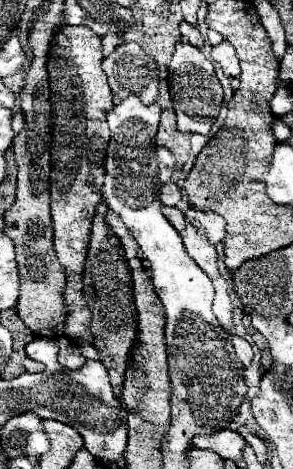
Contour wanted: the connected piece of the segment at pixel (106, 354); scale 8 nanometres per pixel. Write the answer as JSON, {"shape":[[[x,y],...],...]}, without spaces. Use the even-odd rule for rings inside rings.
{"shape":[[[99,202],[97,214],[93,218],[91,242],[89,242],[87,262],[85,262],[85,270],[83,270],[83,294],[85,294],[85,300],[93,314],[93,320],[91,320],[91,332],[95,338],[93,344],[101,356],[103,366],[109,372],[113,390],[117,392],[117,396],[121,396],[121,382],[125,376],[129,348],[135,342],[135,334],[137,334],[137,328],[135,328],[137,314],[135,314],[133,282],[131,282],[129,264],[127,264],[119,238],[107,226],[105,216],[107,216],[107,204]]]}

